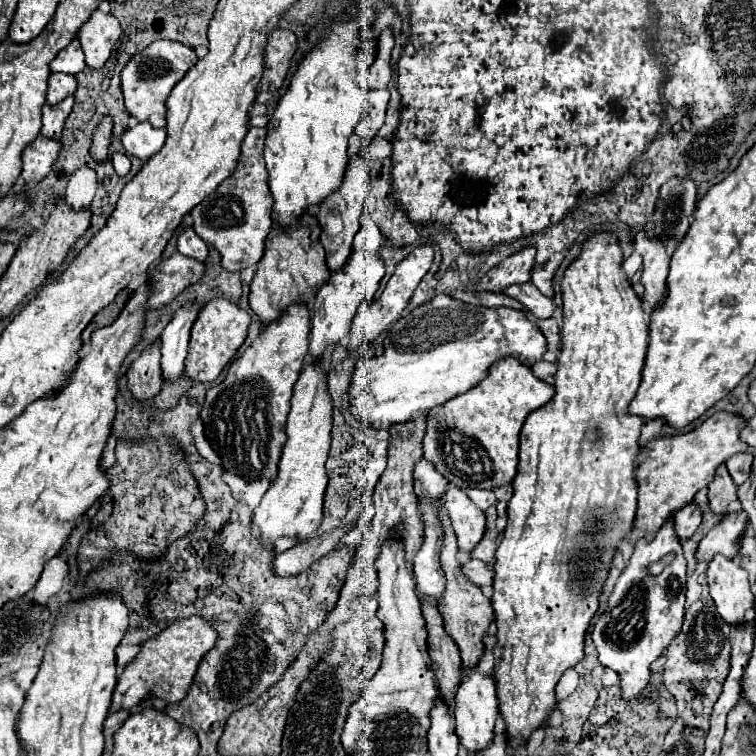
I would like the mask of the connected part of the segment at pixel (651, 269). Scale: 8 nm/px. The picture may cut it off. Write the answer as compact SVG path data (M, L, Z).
M638 231L634 237L634 249L644 259L642 269L642 283L646 287L644 301L650 305L650 309L658 307L666 293L666 275L668 275L668 261L670 253L668 247L662 241L650 239L644 231Z

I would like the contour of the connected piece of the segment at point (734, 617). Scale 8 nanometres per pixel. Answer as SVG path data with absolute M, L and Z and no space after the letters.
M716 555L706 569L710 595L718 613L730 625L744 623L746 609L754 607L754 595L748 585L748 573L732 559Z

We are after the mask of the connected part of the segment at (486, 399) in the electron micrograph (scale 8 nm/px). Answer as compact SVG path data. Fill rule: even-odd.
M514 357L498 359L490 365L486 379L470 391L436 405L426 415L426 435L422 439L424 457L452 485L494 489L512 483L518 465L518 435L524 419L548 399L554 387L536 379L530 367Z

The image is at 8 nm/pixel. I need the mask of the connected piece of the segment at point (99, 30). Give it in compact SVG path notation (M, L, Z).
M94 11L90 19L78 29L76 39L82 45L82 51L86 55L86 65L92 69L98 69L106 63L110 57L110 51L114 43L120 37L120 23L110 13Z

